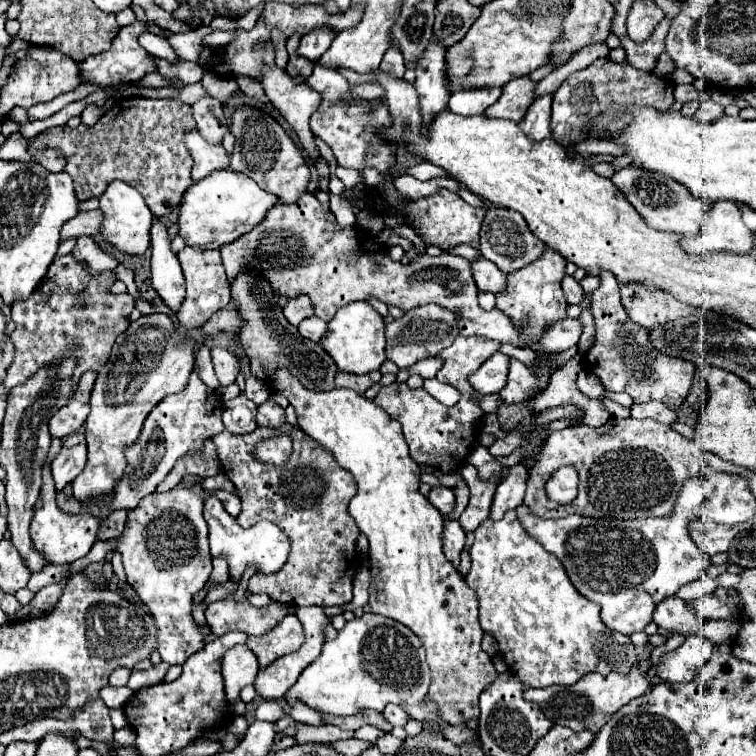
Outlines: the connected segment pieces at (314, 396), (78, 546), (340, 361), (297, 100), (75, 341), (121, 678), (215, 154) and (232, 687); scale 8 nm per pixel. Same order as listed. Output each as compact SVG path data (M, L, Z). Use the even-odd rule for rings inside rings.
M279 367L267 379L271 393L283 395L295 407L299 429L319 443L327 453L331 453L337 463L347 469L355 483L357 495L349 503L349 515L355 519L359 531L369 539L369 565L371 565L371 585L369 585L369 607L373 613L395 619L409 627L423 643L427 651L427 665L431 669L431 685L427 701L437 703L439 719L449 725L461 725L471 719L479 719L479 695L481 687L487 687L497 675L489 655L481 649L483 631L479 629L479 601L465 579L453 569L453 565L443 555L443 523L441 511L419 493L419 465L411 461L407 443L401 433L401 425L391 419L373 401L355 393L353 389L341 387L331 391L311 391L301 385L301 381L291 375L285 367Z
M53 437L51 439L51 447L47 453L47 461L43 465L43 485L39 491L39 499L43 501L43 505L35 511L35 517L31 521L31 539L35 549L39 549L41 553L47 553L47 561L51 563L71 563L79 557L85 557L89 553L89 549L93 547L93 543L97 541L97 529L99 529L99 521L89 515L89 513L63 513L57 503L55 503L55 483L51 477L51 461L55 459L55 455L61 451L61 439Z
M357 301L357 303L345 305L329 321L329 331L327 331L327 337L323 337L321 345L333 357L339 371L367 375L367 373L379 369L383 365L383 361L387 359L387 355L385 355L385 321L367 301Z
M263 65L259 77L265 95L297 131L309 157L319 157L315 137L309 129L309 117L319 107L319 93L309 91L305 83L293 83L291 75L277 65Z
M73 253L57 257L57 261L51 263L51 269L41 285L27 299L17 299L13 305L15 331L11 333L11 341L15 351L3 379L7 395L13 387L25 383L27 377L51 365L55 357L77 355L75 371L71 377L71 393L75 393L83 373L99 373L107 365L115 339L127 329L127 317L135 307L133 297L115 295L109 291L115 281L117 277L113 271L91 275ZM75 345L79 345L79 349Z
M115 669L115 671L111 673L111 677L109 677L109 685L113 685L113 687L123 687L123 685L127 683L129 675L131 675L129 669Z
M191 129L185 133L185 145L187 145L187 149L195 161L193 171L191 171L193 181L207 177L215 169L229 167L229 157L227 157L223 145L221 143L211 145L209 141L203 139L199 129Z
M235 645L223 655L223 679L225 695L229 705L237 715L245 715L245 703L239 697L239 691L245 685L251 685L259 673L257 657L247 649L247 645Z

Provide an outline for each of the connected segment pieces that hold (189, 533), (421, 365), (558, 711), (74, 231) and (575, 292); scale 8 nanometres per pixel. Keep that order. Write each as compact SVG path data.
M193 485L189 489L175 487L167 493L151 493L139 501L139 505L131 511L125 535L117 545L117 551L123 555L123 567L127 575L129 587L139 595L139 599L149 607L149 613L155 617L159 627L159 655L165 663L179 665L191 653L199 651L203 643L203 635L199 633L193 617L191 617L191 601L203 589L211 575L211 559L209 559L209 543L207 543L207 523L203 519L203 497L207 493L201 485Z
M431 357L431 359L425 359L425 361L419 361L417 365L409 367L409 375L421 375L423 379L431 379L437 375L437 371L441 369L441 361L437 357Z
M635 663L629 673L609 673L607 677L601 673L587 673L581 677L575 685L559 685L559 687L545 687L545 689L533 689L525 687L525 697L529 701L535 701L541 705L547 719L551 719L557 725L569 727L573 731L591 731L597 733L613 713L617 713L623 705L627 705L631 699L643 697L651 691L651 683L647 679L647 673Z
M101 209L79 213L71 221L67 221L67 225L63 227L63 239L61 241L65 241L67 237L97 235L101 231L101 223L103 223L103 211Z
M567 275L565 279L563 279L563 293L565 293L565 299L567 299L567 303L579 303L581 299L583 299L583 291L581 291L581 287L579 287L579 283L575 281L575 277L571 277L571 275Z

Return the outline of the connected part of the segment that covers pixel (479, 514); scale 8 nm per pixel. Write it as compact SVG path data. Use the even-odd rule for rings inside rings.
M469 463L463 466L461 474L467 485L469 485L470 498L469 505L463 511L459 523L461 523L463 531L469 533L475 527L479 527L481 521L485 521L489 517L491 501L493 501L493 495L495 495L495 489L497 489L499 481L497 479L481 481L476 468Z

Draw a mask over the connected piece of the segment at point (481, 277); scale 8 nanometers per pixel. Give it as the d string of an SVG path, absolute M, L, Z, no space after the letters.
M487 259L473 261L473 277L477 281L479 291L497 295L507 289L507 275L501 273L499 267Z

